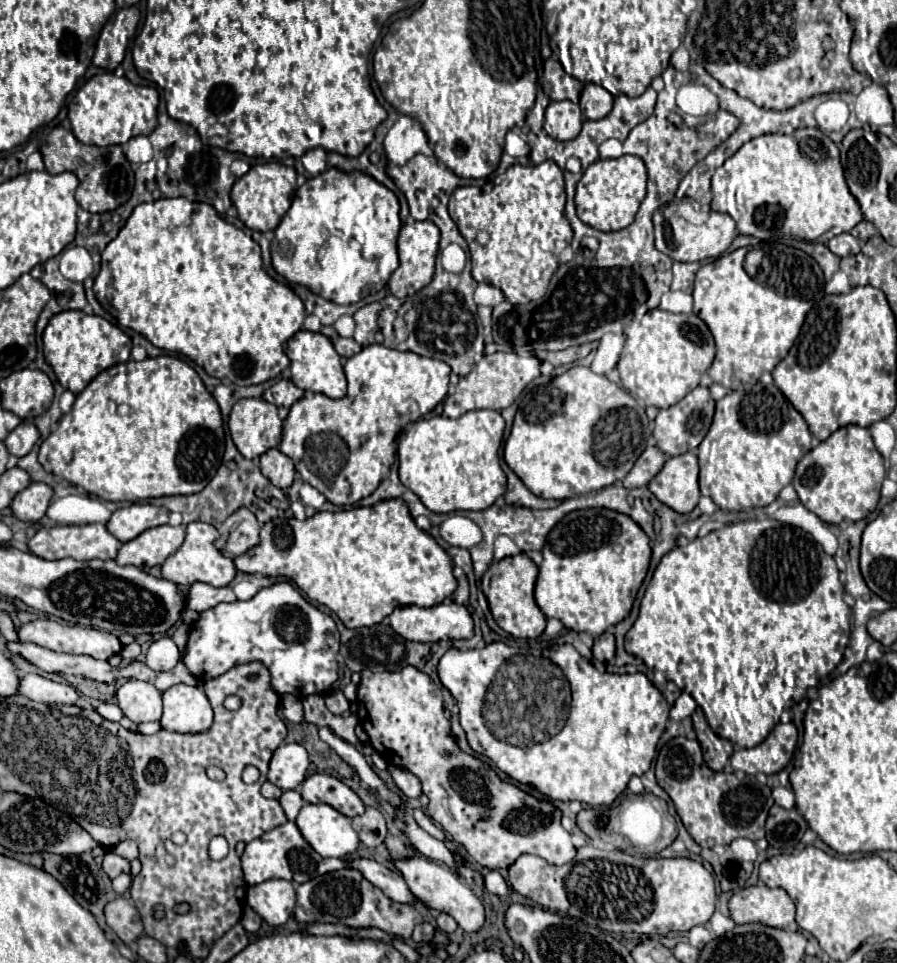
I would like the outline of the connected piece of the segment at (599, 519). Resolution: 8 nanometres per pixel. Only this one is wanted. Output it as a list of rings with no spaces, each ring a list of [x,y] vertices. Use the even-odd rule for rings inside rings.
[[[608,508],[570,512],[550,530],[550,536],[542,548],[544,562],[540,564],[540,574],[536,580],[536,604],[546,618],[556,618],[574,632],[586,632],[592,638],[598,638],[606,628],[622,622],[630,614],[636,594],[646,578],[650,554],[648,536],[630,516]]]

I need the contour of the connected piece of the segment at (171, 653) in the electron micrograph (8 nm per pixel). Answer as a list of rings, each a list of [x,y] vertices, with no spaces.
[[[172,638],[156,640],[146,652],[146,666],[156,672],[172,670],[178,664],[178,660],[180,660],[180,650]]]

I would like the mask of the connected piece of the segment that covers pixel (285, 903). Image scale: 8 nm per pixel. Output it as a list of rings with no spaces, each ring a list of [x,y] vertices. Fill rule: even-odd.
[[[266,880],[248,888],[246,904],[258,912],[266,924],[282,926],[294,912],[296,892],[288,880]]]

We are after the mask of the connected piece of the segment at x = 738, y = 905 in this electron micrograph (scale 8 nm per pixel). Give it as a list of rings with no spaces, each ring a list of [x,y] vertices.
[[[748,886],[730,898],[730,916],[736,924],[766,924],[788,928],[794,922],[796,908],[782,888]]]

